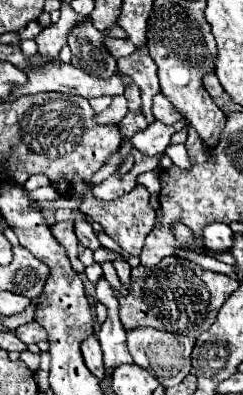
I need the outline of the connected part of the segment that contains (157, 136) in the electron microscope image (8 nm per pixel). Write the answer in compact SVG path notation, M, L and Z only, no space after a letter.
M179 118L173 126L165 126L165 124L161 124L161 122L155 120L155 122L149 124L145 130L137 132L137 134L131 138L131 142L133 142L133 146L135 146L137 150L141 150L143 154L153 156L153 154L163 152L163 150L169 146L171 136L173 136L177 130L183 130L187 124L189 124L189 122L185 122L185 118Z

